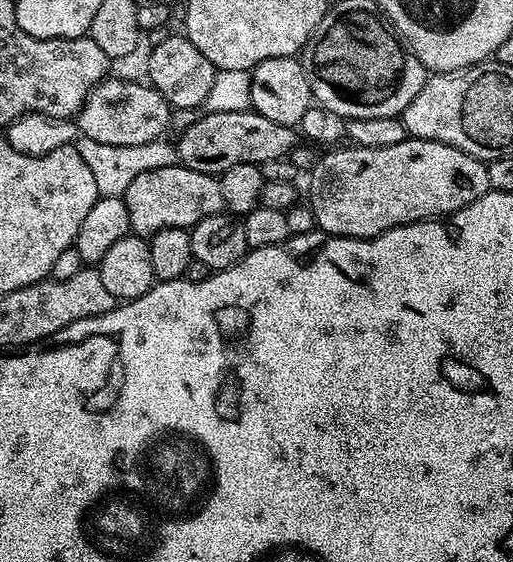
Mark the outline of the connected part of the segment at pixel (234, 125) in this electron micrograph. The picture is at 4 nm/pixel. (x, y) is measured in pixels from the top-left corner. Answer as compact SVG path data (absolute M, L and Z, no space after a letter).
M252 108L243 111L202 112L195 123L180 130L181 138L175 141L177 159L191 171L203 171L220 175L239 163L251 163L260 167L271 159L288 158L289 153L299 144L299 133L294 126L271 123L263 115L254 113Z

